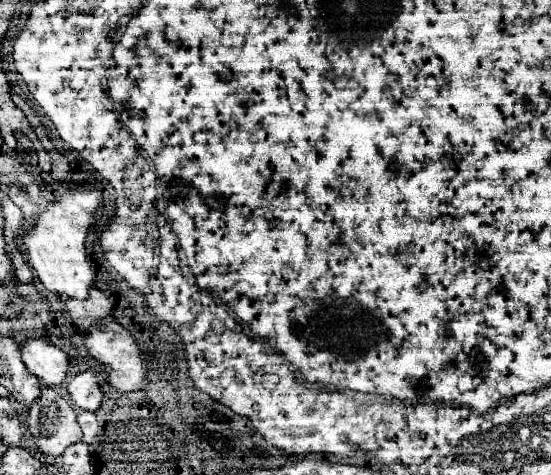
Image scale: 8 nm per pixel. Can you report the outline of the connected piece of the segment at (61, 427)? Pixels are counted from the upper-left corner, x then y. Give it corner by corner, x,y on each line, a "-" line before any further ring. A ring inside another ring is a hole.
43,388
41,390
41,396
31,404
29,418
27,418
27,426
29,426
31,436
35,438
37,450
41,454
49,456
49,458
59,458
67,446
71,446
75,442
81,442
77,414
75,414
73,406
69,404
69,400
65,396
61,396
53,388

